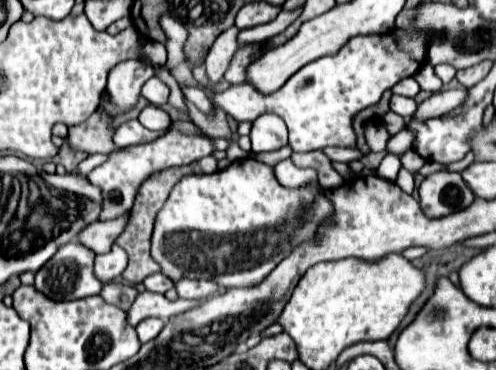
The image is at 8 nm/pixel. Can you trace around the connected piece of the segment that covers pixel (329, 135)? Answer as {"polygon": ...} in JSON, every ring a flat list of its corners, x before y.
{"polygon":[[392,30,392,34,382,34,382,36,356,36,350,38,336,54,318,58,316,62,310,62,304,68,300,68,280,90,272,94,262,94,252,84,240,84,240,86,230,86,224,92,218,92,216,96,212,94,210,100,220,108,224,108,226,114,230,114,236,122,254,122,262,114,280,116,288,126,288,138,294,152,312,152,312,150,322,150,326,146,356,148,356,134,352,132,354,116,364,108,378,104,382,94,390,90,396,82,414,76,420,70,420,66,424,64,424,44,426,40,418,40,416,34,406,36,400,30,398,32]]}

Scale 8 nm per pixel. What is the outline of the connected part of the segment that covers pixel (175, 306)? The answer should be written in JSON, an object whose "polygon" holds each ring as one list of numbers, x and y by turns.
{"polygon":[[140,292,140,296,134,300,134,304,130,306,130,310,126,314,128,314,128,324,138,326,146,318,160,318,166,322,168,318,172,318,184,310,190,310,190,308,196,308,196,300,174,300,174,302,170,302,162,294]]}

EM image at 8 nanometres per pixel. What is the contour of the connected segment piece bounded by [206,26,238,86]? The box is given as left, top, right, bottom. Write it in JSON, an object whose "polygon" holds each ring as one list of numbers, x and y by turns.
{"polygon":[[232,26,224,34,220,34,212,44,210,54,206,58,206,76,210,80,210,86,218,84,224,78,224,72,228,70,228,64,236,54,236,36,238,36,238,28]]}

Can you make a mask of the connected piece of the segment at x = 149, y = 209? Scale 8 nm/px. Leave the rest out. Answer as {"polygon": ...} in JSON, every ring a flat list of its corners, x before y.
{"polygon":[[208,156,208,158,202,158,202,160,196,160,188,166,178,166,178,168,166,168,164,172,156,172,152,174,138,190,136,194,136,200,134,200,134,206,130,210,130,218,128,218,128,224,124,228,124,232,116,238,116,244,120,248,126,250,128,254,128,268,122,272,122,278,128,280,130,284,140,284,146,276,154,274,160,270,160,264,156,264,150,256,150,236,152,236,152,226,154,226,154,218,156,214,160,212,160,208,164,206,170,190,176,186,176,182,186,176,186,174,214,174,218,170,218,160,214,156]]}

